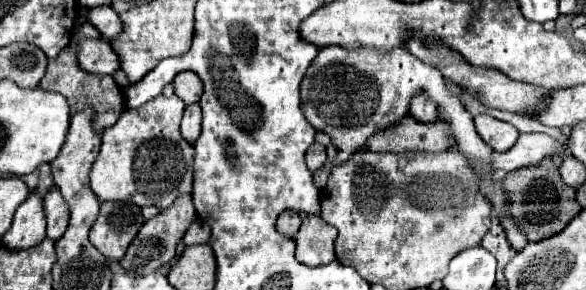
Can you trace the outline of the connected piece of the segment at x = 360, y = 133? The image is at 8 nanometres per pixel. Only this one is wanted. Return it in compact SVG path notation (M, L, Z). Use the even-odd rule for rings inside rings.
M324 46L320 48L316 60L310 64L302 84L300 84L300 98L302 98L302 112L306 120L326 134L330 134L334 146L338 148L338 158L332 162L348 160L358 146L366 144L368 136L378 130L384 130L396 124L402 116L408 114L408 104L414 92L424 90L432 100L438 102L438 116L450 122L456 148L466 156L474 158L474 168L482 174L482 192L490 198L494 210L500 214L502 226L506 228L506 238L510 240L514 250L520 250L528 244L524 232L520 232L518 222L506 214L506 192L500 188L500 182L490 178L490 154L492 148L478 136L474 128L472 114L462 106L458 96L448 88L446 80L434 66L424 64L416 56L412 56L406 48L394 52L378 52L370 48L360 50L346 50L338 46Z

